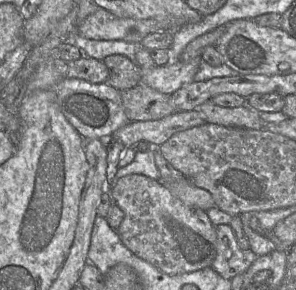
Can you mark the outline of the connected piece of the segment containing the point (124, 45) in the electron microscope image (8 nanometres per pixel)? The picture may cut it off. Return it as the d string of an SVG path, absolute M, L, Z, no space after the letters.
M76 32L67 42L79 48L84 56L103 61L107 56L119 54L126 56L138 66L135 53L140 44L123 40L92 40L84 38Z

